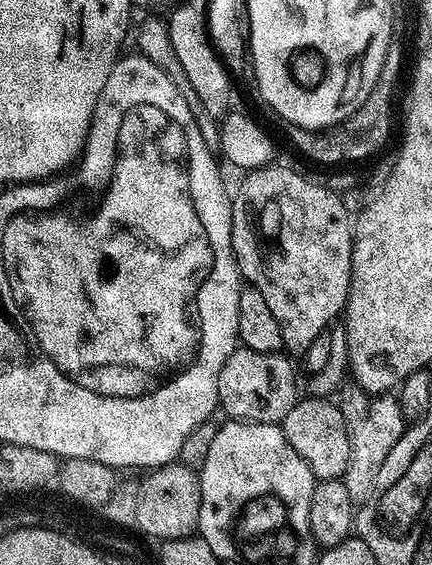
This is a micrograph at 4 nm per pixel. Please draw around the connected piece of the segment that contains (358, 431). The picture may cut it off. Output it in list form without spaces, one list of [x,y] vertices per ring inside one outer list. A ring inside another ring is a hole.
[[[343,387],[340,392],[342,400],[337,401],[338,409],[344,414],[344,426],[348,426],[348,446],[350,447],[346,473],[340,479],[344,482],[344,486],[348,486],[348,494],[352,494],[355,505],[361,506],[370,499],[372,486],[376,486],[376,474],[380,474],[380,466],[384,466],[384,458],[388,458],[392,446],[400,442],[403,432],[408,427],[408,421],[402,416],[397,395],[371,394],[364,387],[351,387]]]

